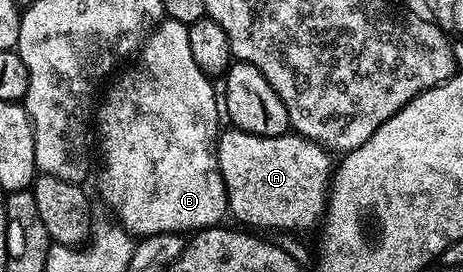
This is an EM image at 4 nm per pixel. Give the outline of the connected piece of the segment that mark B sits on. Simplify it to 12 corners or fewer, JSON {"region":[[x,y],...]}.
{"region":[[188,23],[97,110],[103,198],[132,236],[228,213],[215,82]]}

